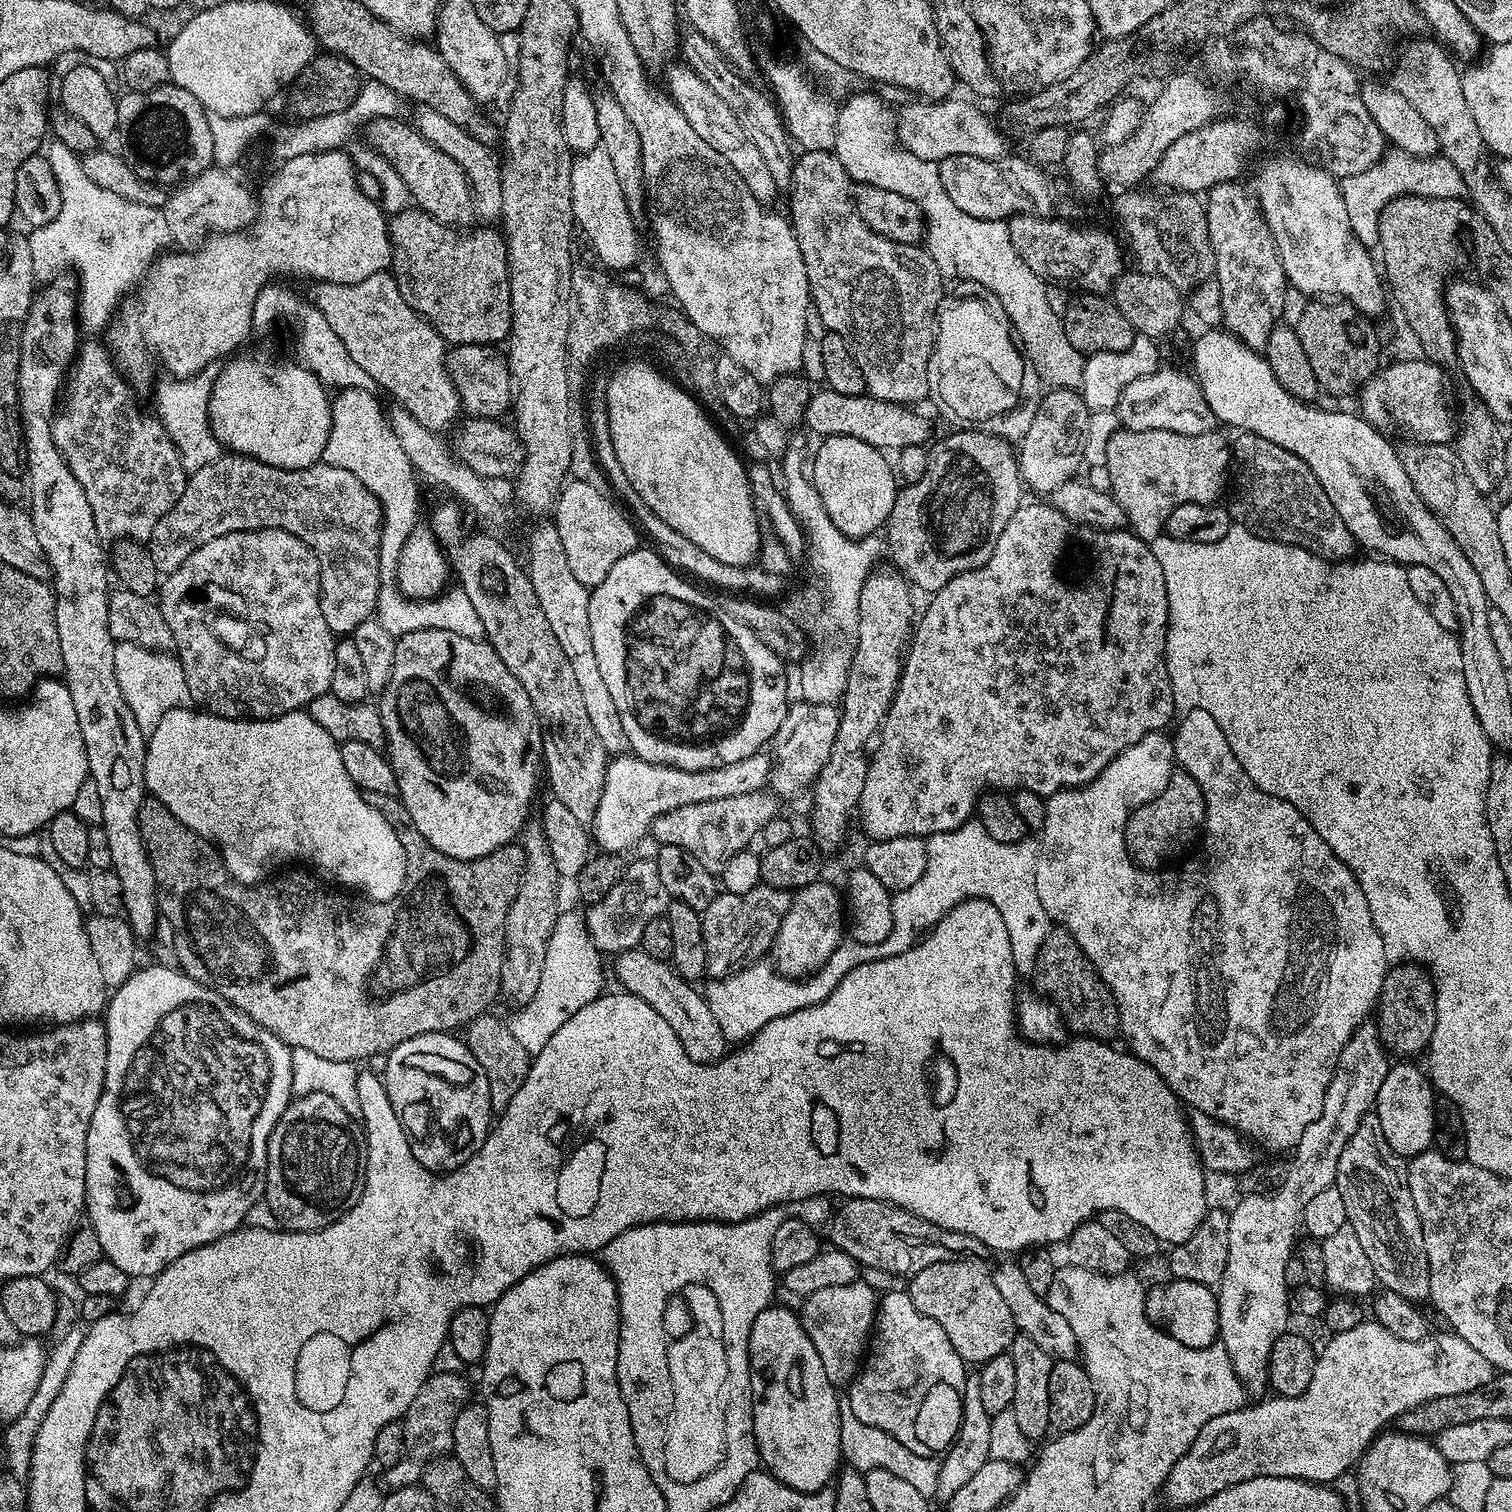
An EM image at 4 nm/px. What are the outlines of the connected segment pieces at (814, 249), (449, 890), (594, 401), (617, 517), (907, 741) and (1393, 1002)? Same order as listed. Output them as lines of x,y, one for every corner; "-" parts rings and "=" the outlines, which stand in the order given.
801,151
794,161
790,219
798,238
798,250
802,250
802,262
806,262
808,294
815,315
816,312
820,315
827,331
842,334
850,346
854,362
858,362
858,370
866,378
867,395
905,406
927,401
928,363
936,344
936,322
942,307
942,277
934,258
923,247
894,242
862,222
856,212
854,181
835,151
=
373,792
367,793
367,798
370,803
376,807
377,810
386,818
386,822
390,822
390,826
394,830
394,834
398,834
398,838
404,844
404,853
406,854
406,878
402,890
394,898
389,900
370,900
360,894
349,894
344,890
337,890
335,887
327,888
323,884
323,879
315,880
311,876
313,873
308,872
292,872
296,870
288,870
283,874
273,875
271,878
258,883
258,884
240,884
234,879
231,874
226,870
224,859
220,857
220,853
216,845
210,843
206,838
202,838
194,830
190,830
190,826
186,826
182,822
178,822
178,818
174,818
174,814
170,814
170,810
166,810
166,806
162,806
162,802
146,798
142,802
142,806
138,810
138,830
144,839
144,845
148,851
150,862
154,866
154,878
156,879
156,907
159,915
168,919
168,924
172,927
172,937
170,943
176,948
178,962
180,963
179,969
185,972
190,978
194,978
199,984
204,984
207,988
213,988
218,994
222,994
222,998
229,1000
235,1008
242,1010
249,1016
255,1024
261,1024
266,1030
270,1030
270,1034
274,1034
283,1044
288,1045
289,1048
301,1048
302,1050
310,1050
314,1054
318,1054
322,1058
330,1058
334,1062
361,1062
360,1060
368,1060
371,1056
383,1057
385,1054
397,1048
402,1042
406,1042
415,1036
422,1034
430,1034
431,1032
447,1032
449,1034
455,1033
457,1030
463,1029
474,1018
485,1015
489,1011
488,1008
495,1002
496,996
501,995
500,979
502,978
502,962
504,961
504,931
506,930
506,914
508,908
514,902
514,898
518,894
518,886
520,885
520,877
524,874
524,845
520,842
513,842
511,844
503,844
498,850
494,850
490,854
486,854
482,858
474,858
473,860
459,860
458,858
450,858
446,854
442,854
434,846
430,846
430,842
426,842
426,838
422,838
422,834
414,826
414,822
410,818
410,814
404,809
404,805
400,803
396,796
387,796
386,794
374,794
=
607,375
596,376
589,382
586,429
591,437
591,446
596,453
597,463
600,464
605,478
611,484
613,493
617,497
620,495
628,503
629,509
627,508
627,511
634,517
635,523
643,531
645,528
661,544
661,546
659,545
661,549
668,548
668,552
666,551
667,559
681,573
687,574
697,581
705,580
705,582
700,581
705,585
713,584
714,587
725,588
728,592
744,592
740,594
747,594
752,598
779,597
786,588
786,580
784,578
767,573
766,570
752,564
747,564
746,566
726,566
726,562
718,562
718,558
710,558
710,554
706,554
706,550
694,546
694,542
690,542
690,538
682,538
682,534
678,534
678,530
674,530
674,526
666,526
666,522
662,522
662,518
658,518
658,514
654,514
654,510
650,510
650,506
646,506
646,502
642,502
642,498
638,498
638,490
634,490
634,486
630,486
630,478
626,478
626,470
622,470
622,462
618,462
618,454
614,454
614,442
610,438
610,418
608,417
608,407
606,406
607,389
=
573,478
565,483
556,497
554,523
558,538
562,538
562,550
566,550
566,562
570,562
574,578
590,590
604,581
618,558
626,558
626,554
638,547
637,525
612,504
613,501
598,494
594,486
=
1044,502
1044,504
1028,503
1021,503
1020,509
1014,514
1014,518
1010,518
1010,522
1006,522
1006,530
1002,530
1002,534
998,537
998,546
994,546
992,557
982,567
975,568
969,572
963,572
954,578
950,578
950,582
946,582
946,586
942,586
938,591
931,593
929,600
932,601
925,606
924,613
921,616
919,613
918,619
915,621
914,631
910,637
910,645
907,647
906,657
902,662
900,684
896,687
896,696
892,700
892,705
888,708
888,715
885,716
883,725
878,733
878,739
875,741
874,751
871,753
868,761
868,769
866,770
866,786
862,786
862,794
860,795
858,820
860,816
860,824
864,827
864,832
868,835
867,839
869,841
906,838
907,836
927,838
934,834
953,832
956,828
962,827
963,824
967,824
973,819
980,797
985,795
989,790
1008,790
1004,788
1019,790
1025,788
1034,794
1047,798
1062,788
1082,788
1085,784
1091,784
1092,781
1098,779
1102,774
1102,770
1106,770
1106,766
1110,762
1118,758
1128,747
1134,746
1140,738
1146,737
1146,734
1150,734
1151,732
1165,731
1168,728
1167,724
1170,723
1169,725
1171,725
1174,717
1177,715
1176,707
1174,706
1172,683
1168,677
1166,658
1164,657
1166,634
1168,633
1166,578
1162,575
1162,565
1158,562
1158,558
1154,558
1149,541
1139,540
1135,532
1131,530
1092,528
1089,524
1079,524
1068,518
1066,514
1062,514
1057,508
1052,507
1051,503
1048,502
=
1396,962
1391,965
1382,982
1380,999
1376,1001
1374,1009
1374,1023
1380,1032
1380,1040
1385,1049
1396,1058
1416,1058
1419,1054
1427,1053
1428,1043
1432,1040
1436,1025
1436,983
1432,981
1432,974
1422,964
1411,962

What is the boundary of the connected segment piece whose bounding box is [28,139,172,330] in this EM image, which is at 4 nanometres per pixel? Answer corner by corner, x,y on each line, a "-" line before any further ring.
53,139
47,148
46,159
50,164
50,170
54,170
54,178
62,194
62,206
54,222
46,222
46,226
31,229
28,245
30,254
34,258
34,270
37,277
44,278
62,271
67,264
77,268
80,271
78,319
85,329
104,330
107,329
108,321
112,319
121,301
148,275
157,256
172,244
170,226
166,226
166,214
163,208
128,202
126,198
118,198
118,194
112,193
111,190
102,190
102,186
90,182
81,157
66,146
62,146
62,142

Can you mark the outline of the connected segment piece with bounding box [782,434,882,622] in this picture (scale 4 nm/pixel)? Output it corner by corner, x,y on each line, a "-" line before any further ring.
796,434
789,435
788,448
783,454
782,463
784,463
784,484
782,480
784,500
790,506
796,521
804,529
804,539
810,556
812,552
812,564
816,567
817,574
824,579
822,596
827,601
827,611
829,613
836,611
836,616
840,620
855,621
860,615
862,586
868,575
881,563
881,537
863,536
861,540
851,540
849,536
842,534
842,530
838,530
838,526
834,526
834,522
830,522
830,514
826,514
826,506
822,506
822,497
812,485
812,477
806,471
802,437

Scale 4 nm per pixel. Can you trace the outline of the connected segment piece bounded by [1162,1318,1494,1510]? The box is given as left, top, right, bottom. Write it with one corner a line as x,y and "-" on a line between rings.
1368,1318
1363,1324
1354,1326
1354,1330
1335,1333
1331,1337
1332,1341
1324,1349
1319,1349
1314,1378
1310,1378
1310,1386
1306,1386
1302,1394
1273,1395
1272,1400
1264,1400
1261,1404
1249,1403
1243,1408
1235,1408
1233,1412
1210,1418
1210,1422
1198,1430
1198,1438
1194,1438
1190,1450
1186,1450
1186,1454
1174,1462
1162,1489
1162,1500
1172,1508
1192,1510
1214,1494
1230,1486
1238,1486
1238,1482
1267,1476
1331,1485
1344,1472
1355,1469
1372,1441
1406,1410
1422,1406
1422,1402
1430,1402
1430,1398
1478,1390
1478,1386
1486,1386
1486,1382
1492,1380
1492,1364
1486,1362
1486,1358
1482,1358
1482,1354
1478,1354
1470,1342
1451,1330
1443,1331
1437,1336
1429,1334
1422,1341
1408,1342
1395,1337
1386,1327

